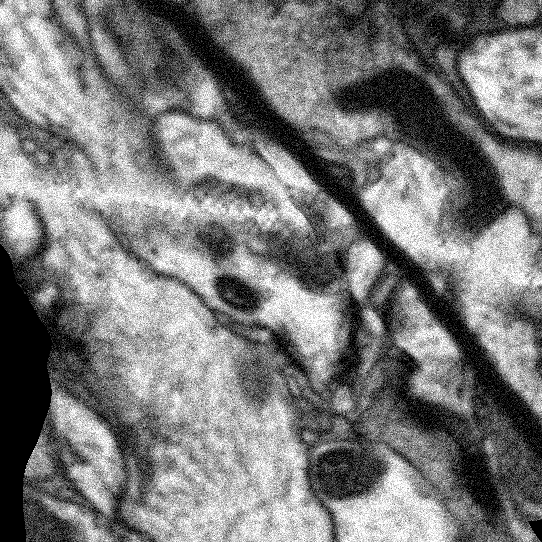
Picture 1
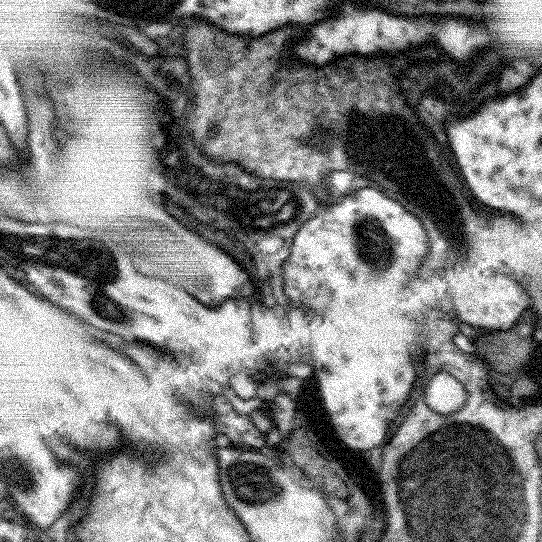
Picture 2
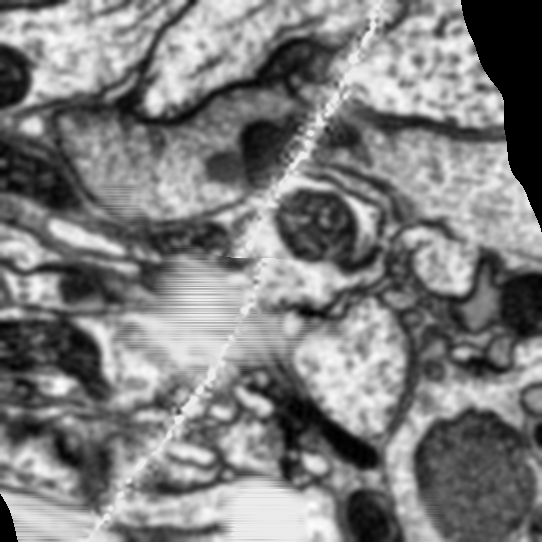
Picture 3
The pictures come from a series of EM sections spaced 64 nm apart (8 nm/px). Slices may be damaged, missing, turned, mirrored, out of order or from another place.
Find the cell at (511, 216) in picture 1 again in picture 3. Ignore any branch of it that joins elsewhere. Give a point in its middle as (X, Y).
(446, 264)

